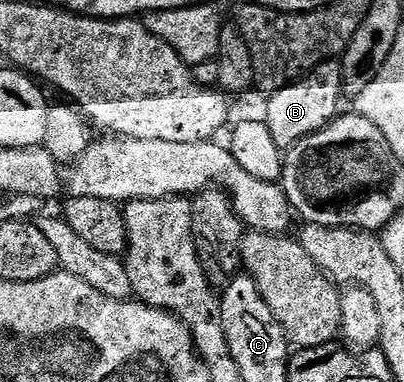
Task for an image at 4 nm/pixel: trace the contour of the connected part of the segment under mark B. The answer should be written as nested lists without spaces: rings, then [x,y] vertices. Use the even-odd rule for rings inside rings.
[[[333,60],[323,62],[303,78],[283,86],[267,99],[268,107],[262,114],[262,120],[270,128],[270,136],[274,136],[274,144],[278,144],[281,152],[287,152],[298,140],[326,128],[341,113],[340,98],[344,94],[344,81],[340,71],[340,62]]]

